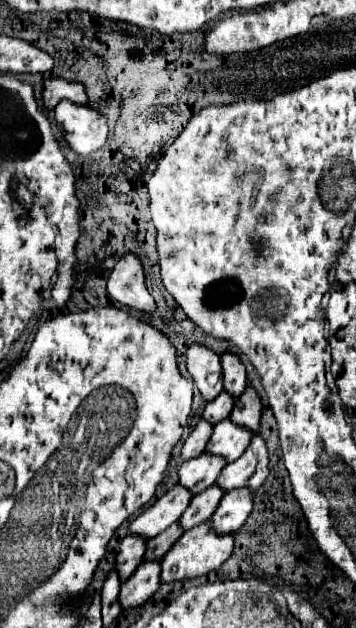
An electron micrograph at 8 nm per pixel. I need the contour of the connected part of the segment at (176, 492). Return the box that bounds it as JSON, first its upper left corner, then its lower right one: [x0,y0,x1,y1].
[128,486,192,540]

